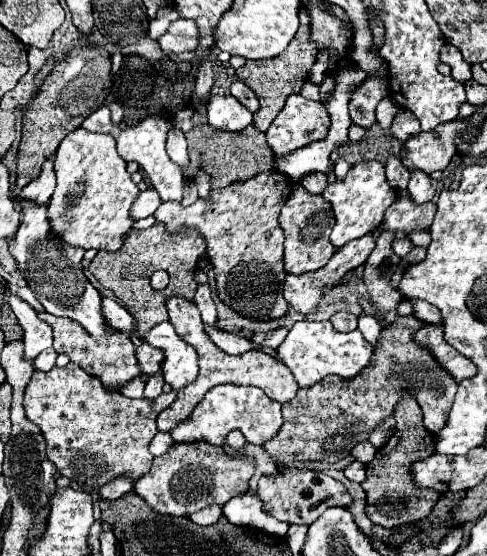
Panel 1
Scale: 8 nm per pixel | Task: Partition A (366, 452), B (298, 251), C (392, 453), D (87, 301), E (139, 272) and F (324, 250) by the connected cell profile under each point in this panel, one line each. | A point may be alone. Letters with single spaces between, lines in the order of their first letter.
A
B F
C
D
E

